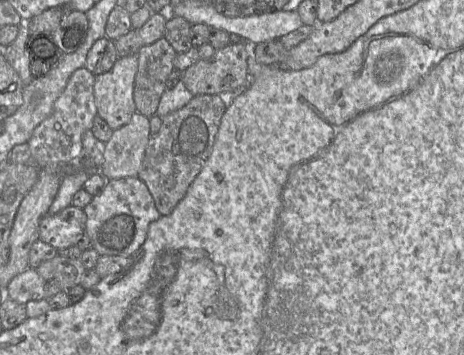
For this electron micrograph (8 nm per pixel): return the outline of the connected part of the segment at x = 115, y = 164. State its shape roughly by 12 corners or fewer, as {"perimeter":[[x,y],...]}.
{"perimeter":[[135,112],[100,146],[106,180],[136,177],[149,118]]}

